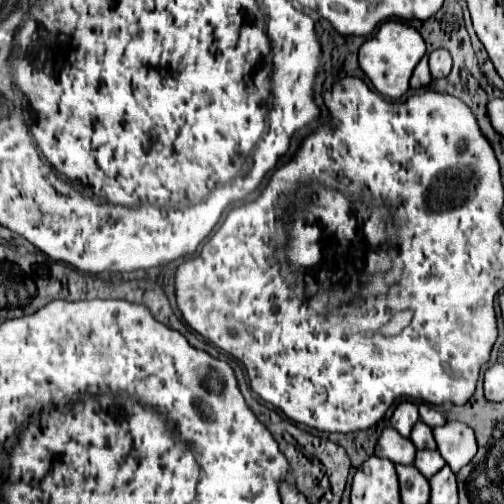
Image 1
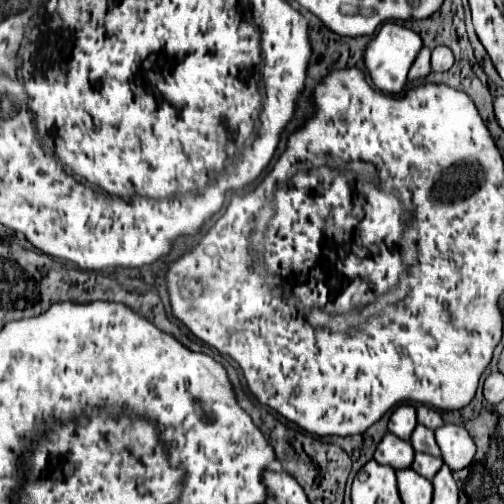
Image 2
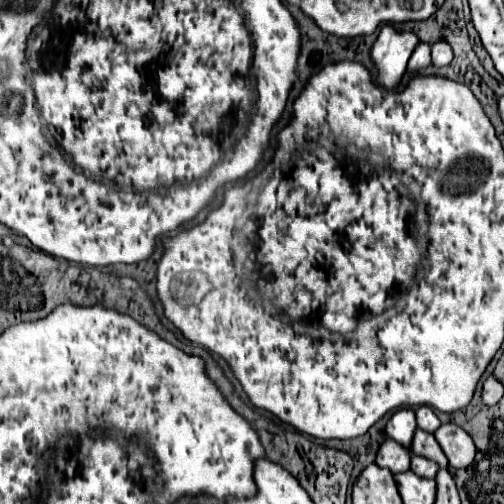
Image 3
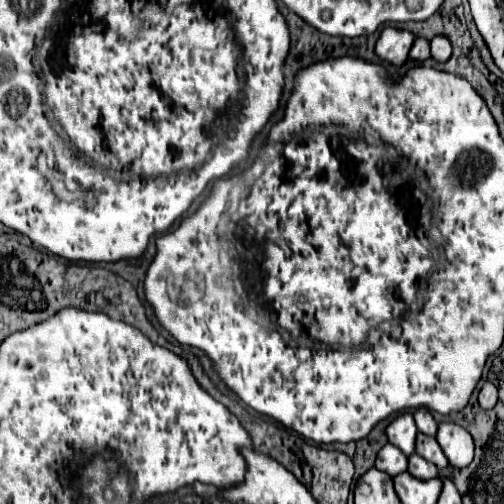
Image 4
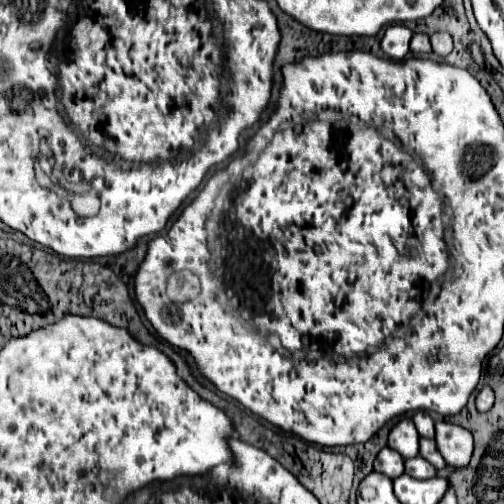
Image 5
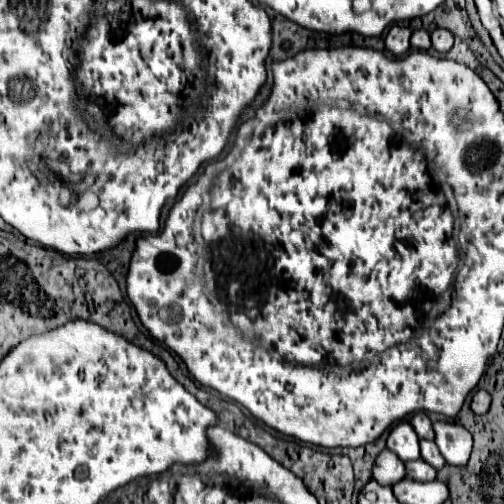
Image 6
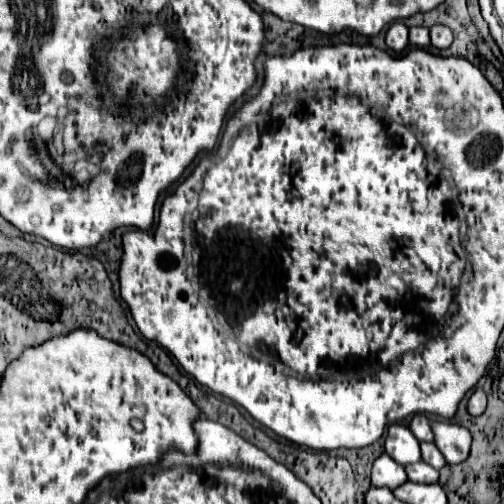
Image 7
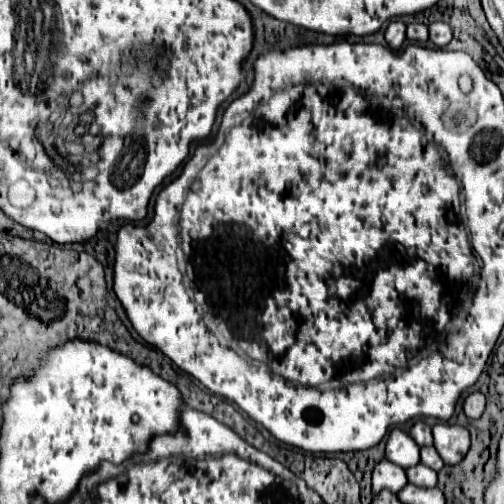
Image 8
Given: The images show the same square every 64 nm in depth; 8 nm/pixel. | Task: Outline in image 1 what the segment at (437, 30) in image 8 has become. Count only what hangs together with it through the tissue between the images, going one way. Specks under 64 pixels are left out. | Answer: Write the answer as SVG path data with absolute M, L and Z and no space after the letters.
M434 50L434 52L428 56L428 62L430 62L430 72L432 72L432 78L434 78L434 80L444 78L444 76L450 74L452 58L450 58L450 52L448 52L448 50Z

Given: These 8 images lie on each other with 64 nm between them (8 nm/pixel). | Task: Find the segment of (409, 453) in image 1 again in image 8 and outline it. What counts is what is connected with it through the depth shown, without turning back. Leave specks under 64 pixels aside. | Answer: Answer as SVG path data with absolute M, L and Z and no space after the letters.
M380 460L372 472L372 488L374 492L380 492L382 488L388 488L390 492L398 492L400 488L404 488L406 484L406 472L404 468L400 468L398 464L390 462L390 460Z

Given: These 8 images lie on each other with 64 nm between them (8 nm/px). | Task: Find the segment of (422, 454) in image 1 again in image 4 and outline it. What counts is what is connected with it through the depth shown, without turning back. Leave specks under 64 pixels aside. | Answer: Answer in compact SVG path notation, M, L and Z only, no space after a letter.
M412 454L412 456L408 458L408 472L410 472L412 476L420 478L420 480L428 480L428 478L436 478L436 476L438 476L436 464L424 460L424 458L418 456L418 454Z

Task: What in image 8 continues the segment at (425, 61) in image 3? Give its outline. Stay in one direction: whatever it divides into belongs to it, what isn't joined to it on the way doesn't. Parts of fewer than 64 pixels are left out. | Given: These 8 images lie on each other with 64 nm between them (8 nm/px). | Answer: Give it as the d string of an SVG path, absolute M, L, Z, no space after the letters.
M408 24L408 30L406 30L406 38L410 42L420 42L420 44L426 44L428 42L428 28L424 24Z

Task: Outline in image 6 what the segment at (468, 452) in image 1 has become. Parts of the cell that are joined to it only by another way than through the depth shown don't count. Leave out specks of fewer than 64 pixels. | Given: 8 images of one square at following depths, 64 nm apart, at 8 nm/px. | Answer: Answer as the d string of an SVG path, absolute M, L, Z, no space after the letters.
M434 422L434 432L446 462L452 466L464 466L472 452L472 434L464 426L452 422Z

